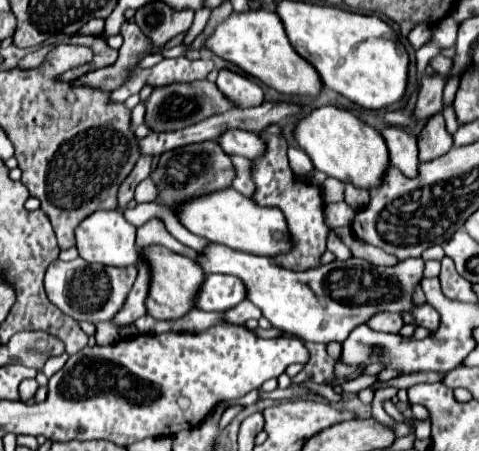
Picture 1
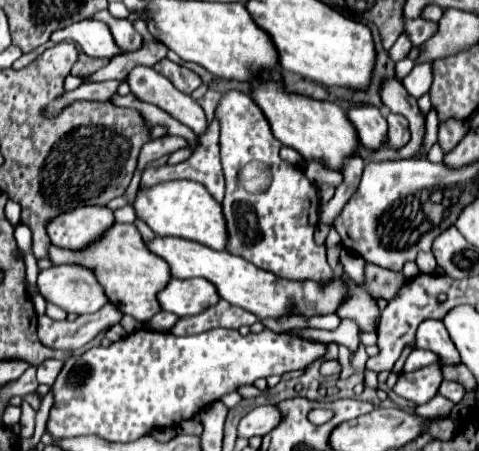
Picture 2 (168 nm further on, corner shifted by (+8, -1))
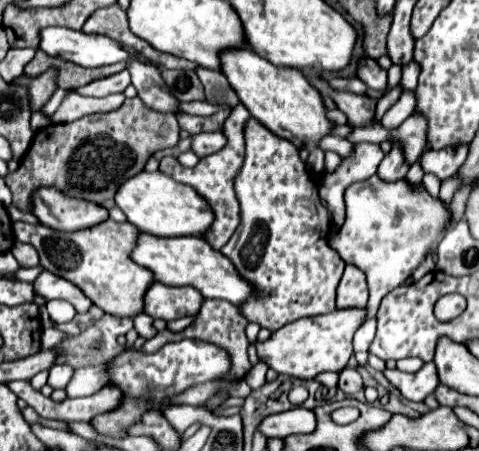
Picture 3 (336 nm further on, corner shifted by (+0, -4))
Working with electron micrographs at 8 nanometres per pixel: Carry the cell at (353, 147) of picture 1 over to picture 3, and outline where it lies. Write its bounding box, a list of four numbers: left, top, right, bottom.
[222,47,334,178]

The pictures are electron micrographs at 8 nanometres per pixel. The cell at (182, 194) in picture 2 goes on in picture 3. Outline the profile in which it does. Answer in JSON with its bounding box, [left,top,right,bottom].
[116,171,214,237]

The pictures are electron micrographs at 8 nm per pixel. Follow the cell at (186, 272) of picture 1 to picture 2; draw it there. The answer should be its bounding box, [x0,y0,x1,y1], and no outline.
[48,224,168,322]

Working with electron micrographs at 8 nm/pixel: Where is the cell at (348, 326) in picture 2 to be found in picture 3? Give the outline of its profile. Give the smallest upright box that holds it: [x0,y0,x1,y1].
[330,175,452,321]

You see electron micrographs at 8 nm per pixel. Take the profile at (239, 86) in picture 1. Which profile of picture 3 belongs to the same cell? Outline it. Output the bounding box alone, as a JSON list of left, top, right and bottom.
[220,117,346,331]

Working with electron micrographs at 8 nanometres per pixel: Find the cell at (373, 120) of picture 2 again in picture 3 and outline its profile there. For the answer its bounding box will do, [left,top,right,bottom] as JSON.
[314,79,376,127]

